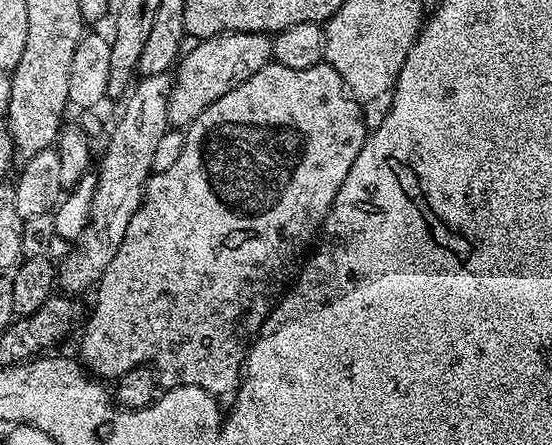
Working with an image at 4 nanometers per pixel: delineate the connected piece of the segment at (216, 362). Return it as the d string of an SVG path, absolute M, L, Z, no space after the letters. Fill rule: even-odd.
M274 60L254 72L250 80L226 92L222 100L214 100L214 104L210 104L210 108L206 108L206 112L202 112L202 116L198 116L187 127L182 156L178 156L178 160L171 168L166 168L166 172L155 172L149 177L148 185L144 187L144 202L138 212L134 212L126 228L126 236L122 244L118 244L118 252L114 252L114 260L106 264L106 272L94 287L96 311L89 318L87 315L83 323L79 361L101 380L119 380L134 368L154 364L157 383L164 390L172 390L175 386L193 386L217 396L235 395L240 387L244 361L248 359L252 341L256 339L272 307L280 301L286 287L295 279L306 251L319 235L324 217L334 204L334 196L338 196L338 188L342 188L342 180L346 180L346 172L350 172L350 164L354 164L354 160L358 160L358 152L362 152L362 144L367 140L370 130L364 127L364 114L360 109L361 103L349 94L342 76L338 76L332 66L321 64L299 70L286 68Z

